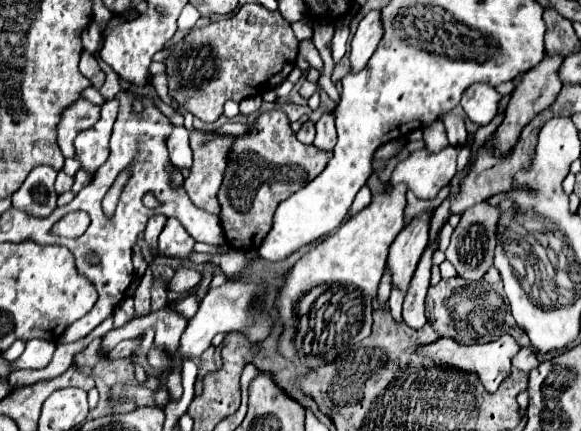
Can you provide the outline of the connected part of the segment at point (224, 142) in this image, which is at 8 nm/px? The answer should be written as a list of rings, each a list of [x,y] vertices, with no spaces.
[[[196,129],[190,133],[190,147],[194,149],[194,165],[184,181],[184,189],[198,209],[218,215],[220,205],[216,193],[222,185],[226,155],[234,137],[218,137],[210,143],[202,143],[204,135],[206,131]]]

